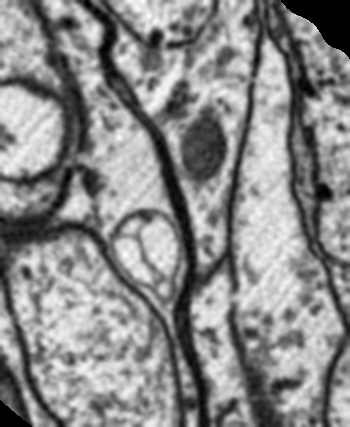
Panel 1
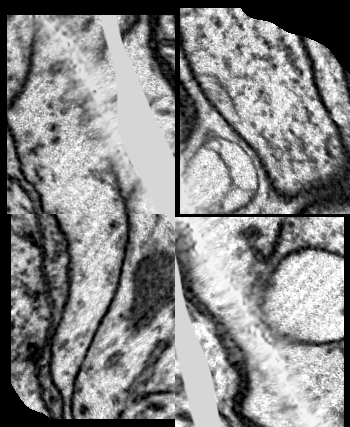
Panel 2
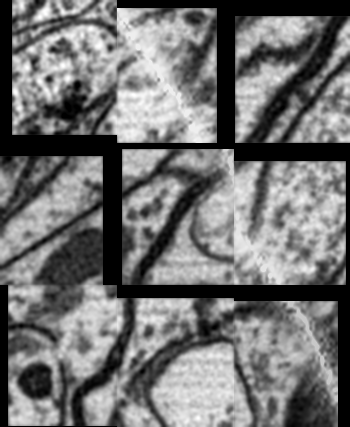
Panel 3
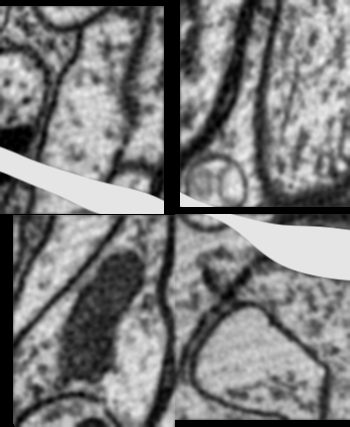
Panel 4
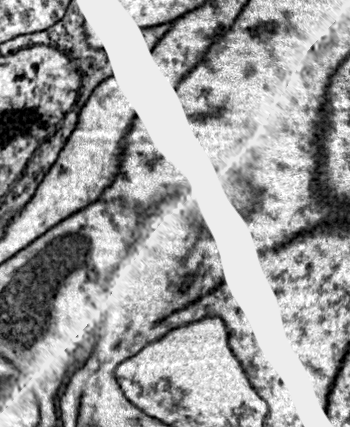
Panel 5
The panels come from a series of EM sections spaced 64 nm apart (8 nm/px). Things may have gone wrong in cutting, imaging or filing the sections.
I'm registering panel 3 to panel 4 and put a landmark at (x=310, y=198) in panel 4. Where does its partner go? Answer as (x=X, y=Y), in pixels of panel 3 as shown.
(x=292, y=271)

